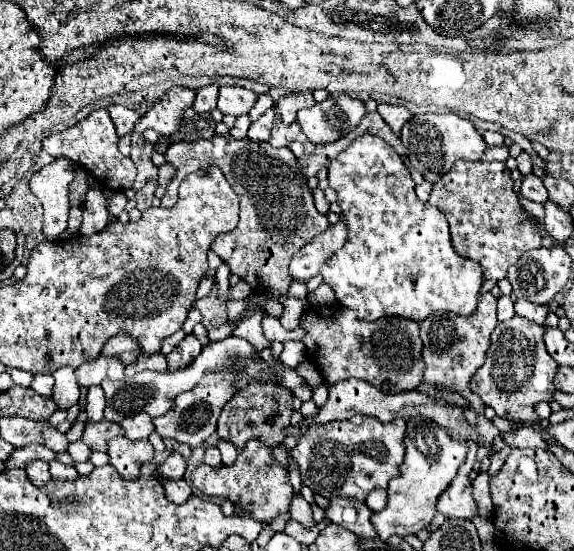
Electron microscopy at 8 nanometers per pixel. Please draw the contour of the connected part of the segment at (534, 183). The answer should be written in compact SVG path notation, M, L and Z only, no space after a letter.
M530 174L530 176L526 176L526 178L522 180L520 194L522 194L524 198L528 198L528 200L532 200L532 202L540 202L540 204L544 204L544 202L548 200L548 190L544 188L542 178L538 178L538 176L534 176L534 174Z

